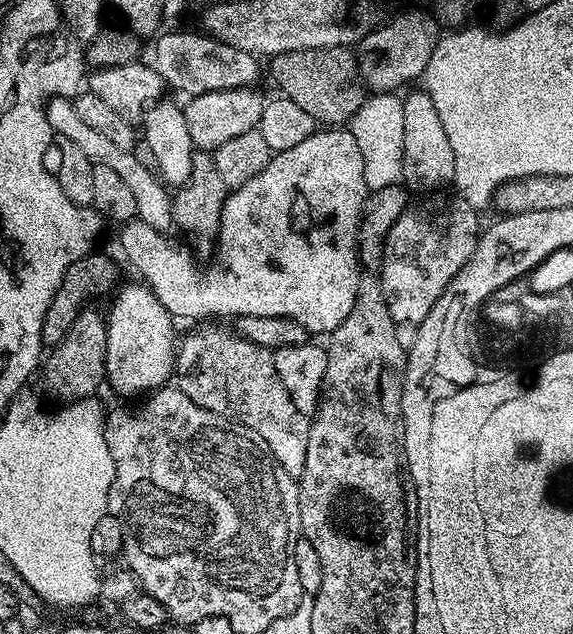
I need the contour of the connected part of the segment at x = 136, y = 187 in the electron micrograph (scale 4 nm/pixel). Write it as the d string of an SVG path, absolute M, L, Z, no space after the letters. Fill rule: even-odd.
M53 96L45 104L49 126L55 136L64 136L81 150L91 160L92 164L104 164L109 166L109 170L114 172L124 180L133 194L133 199L137 201L137 217L151 228L156 228L158 232L166 233L172 227L171 206L172 193L168 185L155 172L145 170L141 162L137 162L134 151L129 148L116 146L112 140L105 138L105 134L100 134L97 130L92 130L77 115L74 103L66 96ZM168 192L168 193L167 193ZM168 228L168 229L167 229Z

